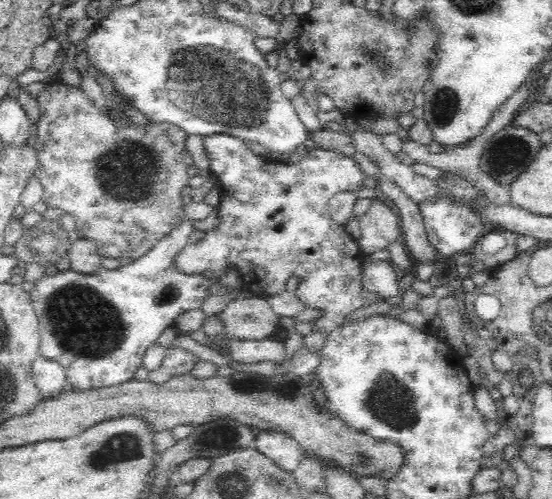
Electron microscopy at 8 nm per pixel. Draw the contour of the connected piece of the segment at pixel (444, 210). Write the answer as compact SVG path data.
M424 202L419 204L424 225L432 245L449 262L456 253L468 252L476 239L494 228L476 218L468 208L454 202Z

